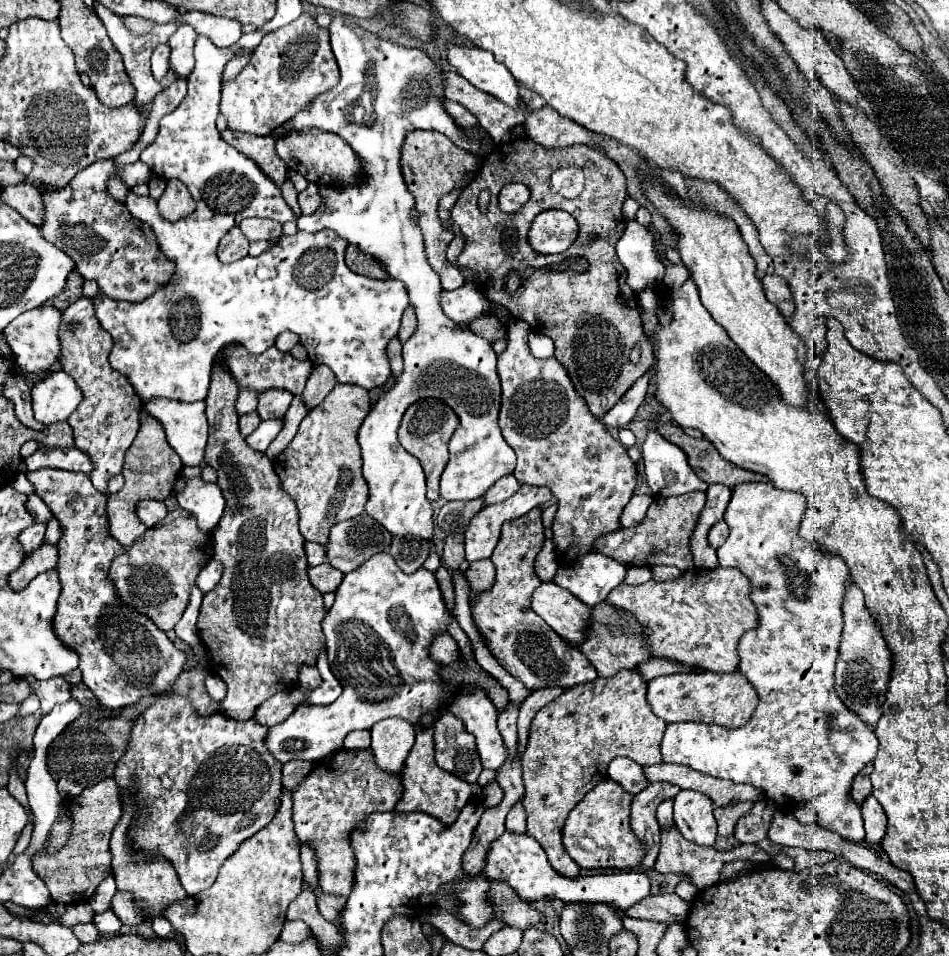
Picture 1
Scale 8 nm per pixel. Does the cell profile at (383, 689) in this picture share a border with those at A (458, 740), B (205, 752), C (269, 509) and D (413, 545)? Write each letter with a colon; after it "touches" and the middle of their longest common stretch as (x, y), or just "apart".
A: touches (468, 732)
B: touches (269, 750)
C: touches (322, 629)
D: touches (400, 567)

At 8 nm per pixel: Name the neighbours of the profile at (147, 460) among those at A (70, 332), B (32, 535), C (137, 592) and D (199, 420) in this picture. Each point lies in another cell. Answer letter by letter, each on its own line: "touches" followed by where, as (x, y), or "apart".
A: touches (131, 442)
B: apart
C: touches (137, 540)
D: touches (165, 435)

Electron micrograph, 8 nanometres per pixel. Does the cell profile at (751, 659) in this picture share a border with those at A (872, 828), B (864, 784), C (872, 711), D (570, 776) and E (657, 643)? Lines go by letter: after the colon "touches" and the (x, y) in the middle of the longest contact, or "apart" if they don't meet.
A: touches (863, 822)
B: touches (852, 783)
C: touches (836, 663)
D: touches (660, 743)
E: touches (751, 601)

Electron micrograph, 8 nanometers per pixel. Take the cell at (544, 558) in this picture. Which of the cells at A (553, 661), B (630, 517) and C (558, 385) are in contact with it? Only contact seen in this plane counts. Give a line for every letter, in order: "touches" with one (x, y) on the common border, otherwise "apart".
A: touches (535, 560)
B: apart
C: touches (555, 553)

